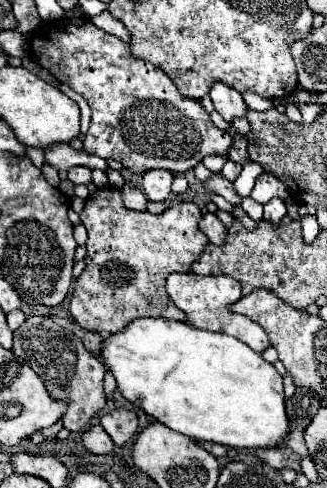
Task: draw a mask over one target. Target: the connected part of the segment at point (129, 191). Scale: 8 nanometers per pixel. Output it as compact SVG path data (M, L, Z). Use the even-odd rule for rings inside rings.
M125 184L125 186L121 188L121 198L123 198L125 208L129 208L129 210L139 210L139 212L143 212L145 206L147 206L147 200L145 200L143 192L141 192L139 188L131 186L131 184Z

